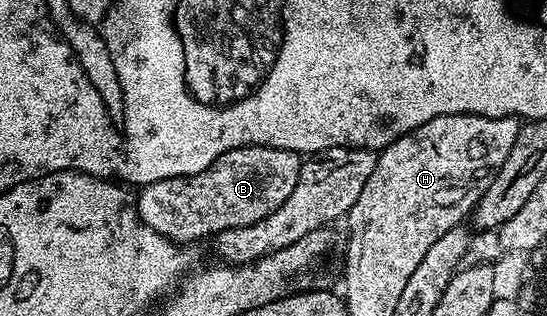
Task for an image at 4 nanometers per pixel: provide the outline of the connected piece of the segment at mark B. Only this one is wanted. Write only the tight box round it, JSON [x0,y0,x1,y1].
[135,147,303,245]

